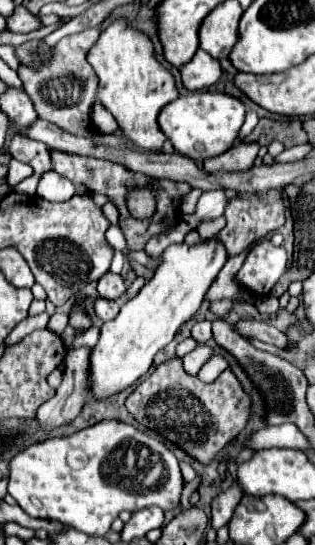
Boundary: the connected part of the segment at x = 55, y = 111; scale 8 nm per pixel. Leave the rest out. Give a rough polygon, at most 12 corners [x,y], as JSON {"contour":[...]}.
{"contour":[[99,29],[63,37],[47,65],[17,75],[41,119],[97,147],[127,139],[91,131],[97,75],[85,53]]}

